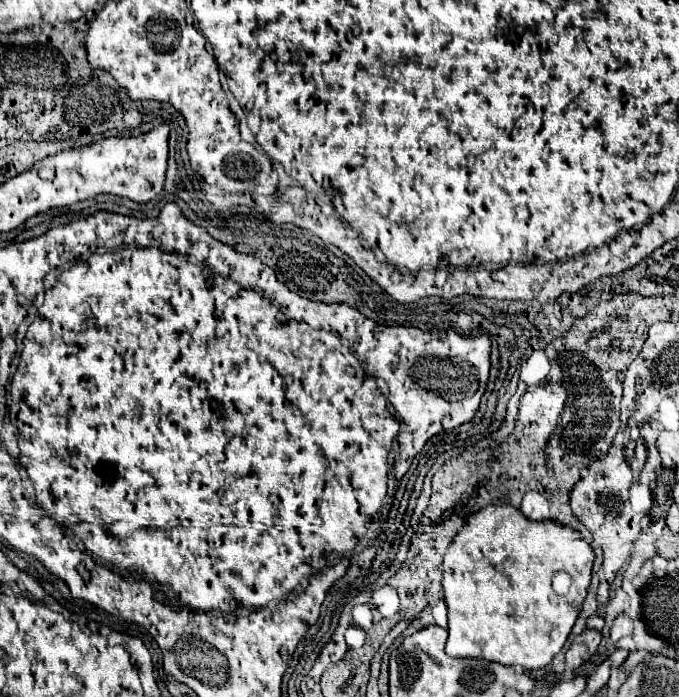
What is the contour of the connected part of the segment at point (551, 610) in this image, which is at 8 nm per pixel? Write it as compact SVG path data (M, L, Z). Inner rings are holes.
M486 506L466 520L444 556L444 602L448 606L446 654L484 658L526 670L544 670L562 650L590 586L594 552L580 534L552 520L532 522L514 506Z

